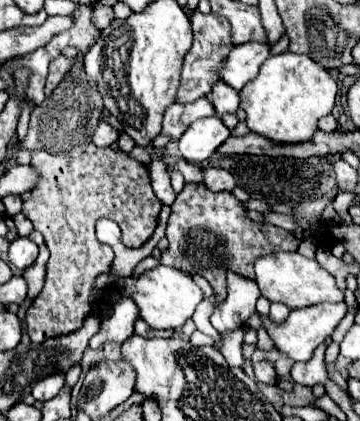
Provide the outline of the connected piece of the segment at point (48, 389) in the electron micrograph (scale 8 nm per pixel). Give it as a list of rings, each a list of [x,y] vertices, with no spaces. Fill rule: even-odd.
[[[58,372],[58,374],[52,374],[52,376],[46,376],[42,378],[34,388],[32,388],[32,396],[38,400],[38,402],[46,402],[50,398],[54,398],[64,386],[64,374]]]

